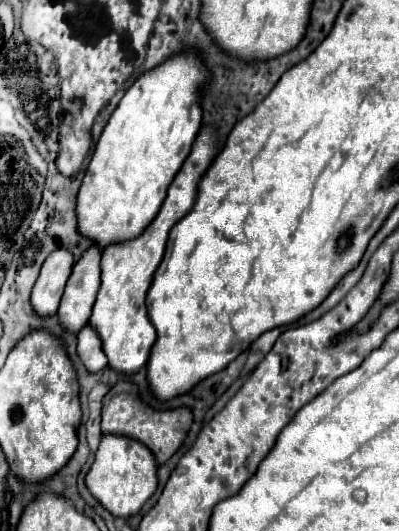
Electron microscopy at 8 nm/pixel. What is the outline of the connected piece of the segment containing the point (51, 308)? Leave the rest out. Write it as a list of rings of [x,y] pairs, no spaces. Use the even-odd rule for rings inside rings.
[[[64,247],[52,251],[46,257],[40,269],[40,277],[32,289],[32,303],[38,315],[46,317],[58,311],[66,279],[72,273],[72,265],[74,265],[74,257]]]

